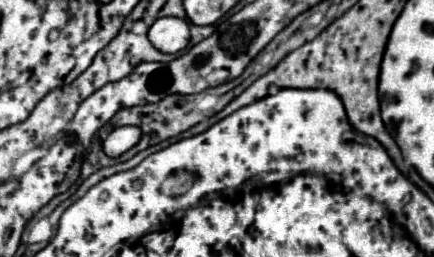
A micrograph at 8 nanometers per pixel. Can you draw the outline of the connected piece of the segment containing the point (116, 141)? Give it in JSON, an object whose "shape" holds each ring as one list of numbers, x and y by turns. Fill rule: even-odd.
{"shape":[[122,126,122,128,114,128,108,138,104,140,104,152,110,158,118,158,124,152,128,152,132,146,136,146,140,142,142,130,140,128,130,128,130,126]]}

